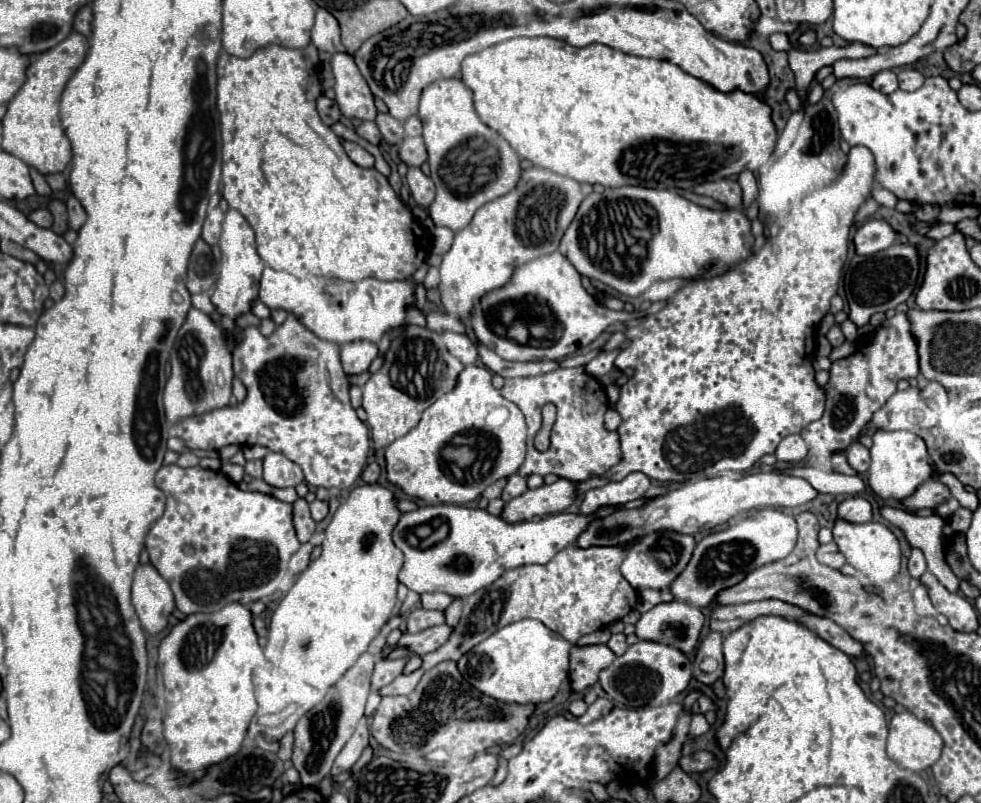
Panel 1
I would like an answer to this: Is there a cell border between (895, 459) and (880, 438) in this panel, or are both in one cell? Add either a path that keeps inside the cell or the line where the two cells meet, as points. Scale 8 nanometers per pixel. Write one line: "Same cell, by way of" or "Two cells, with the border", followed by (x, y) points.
Same cell, by way of (889, 449)

